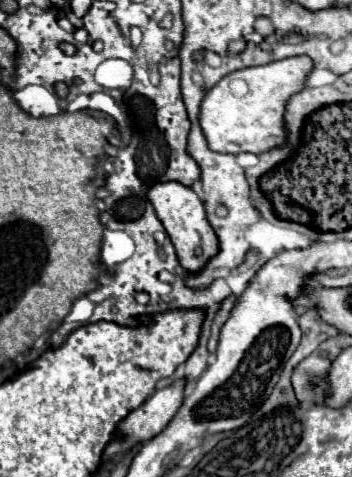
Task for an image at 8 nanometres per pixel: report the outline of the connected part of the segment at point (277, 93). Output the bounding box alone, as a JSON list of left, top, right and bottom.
[200,56,312,154]

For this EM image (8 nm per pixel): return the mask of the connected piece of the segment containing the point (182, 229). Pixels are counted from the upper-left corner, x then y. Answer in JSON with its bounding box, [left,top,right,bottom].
[148,182,218,272]

